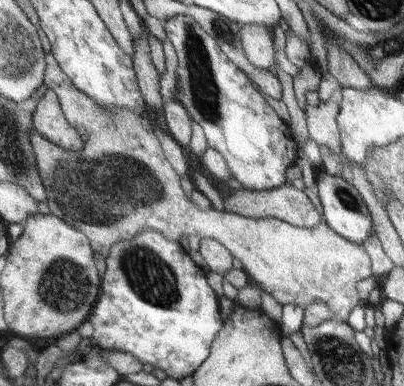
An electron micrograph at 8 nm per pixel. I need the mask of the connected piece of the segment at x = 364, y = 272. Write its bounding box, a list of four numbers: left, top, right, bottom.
[30,52,373,322]

